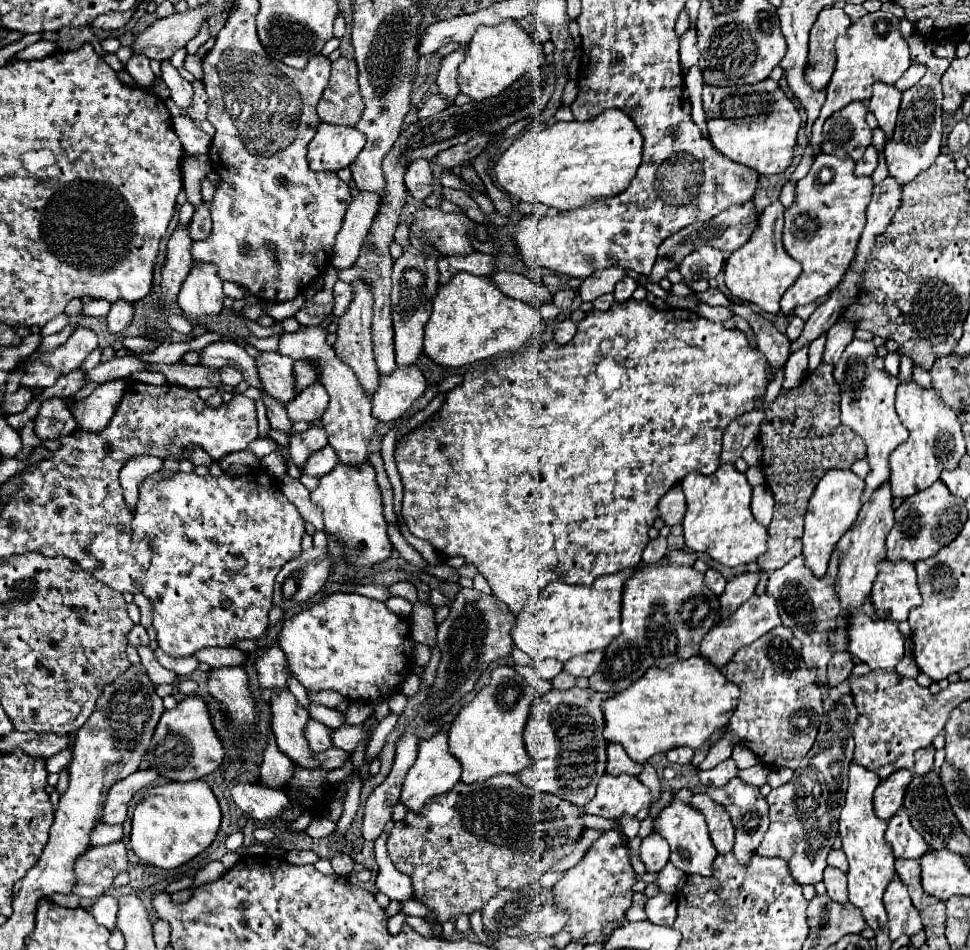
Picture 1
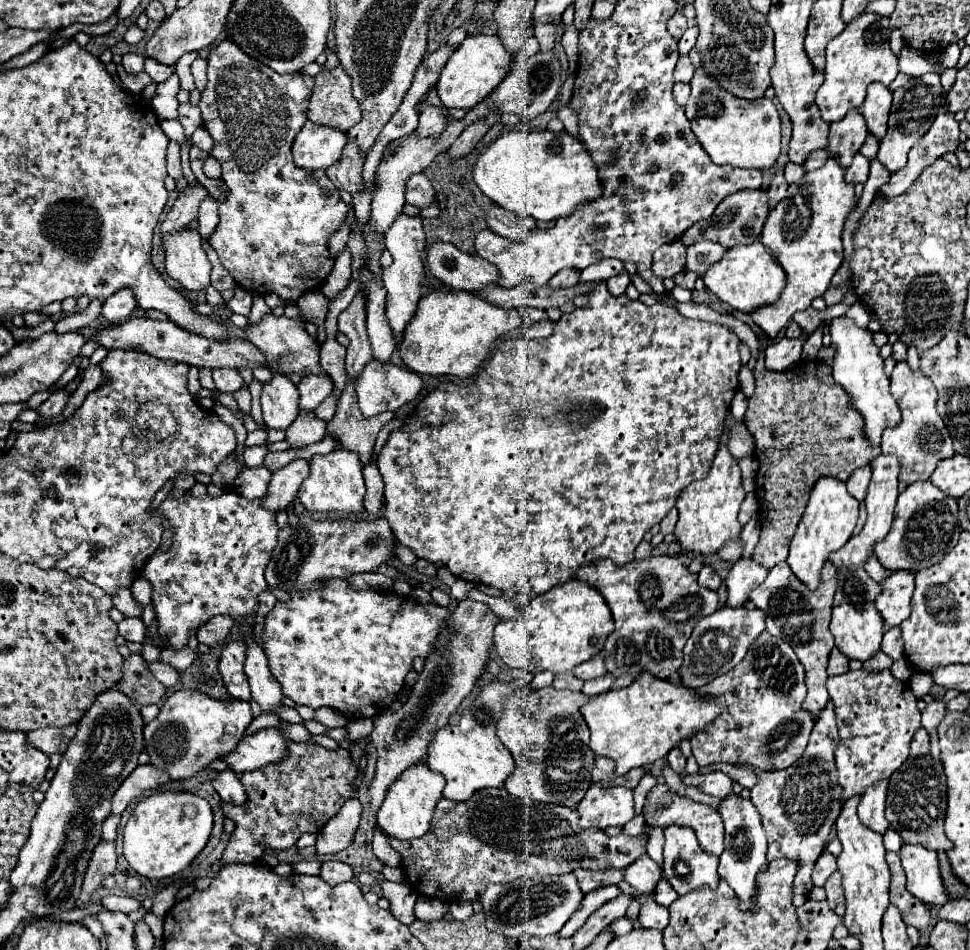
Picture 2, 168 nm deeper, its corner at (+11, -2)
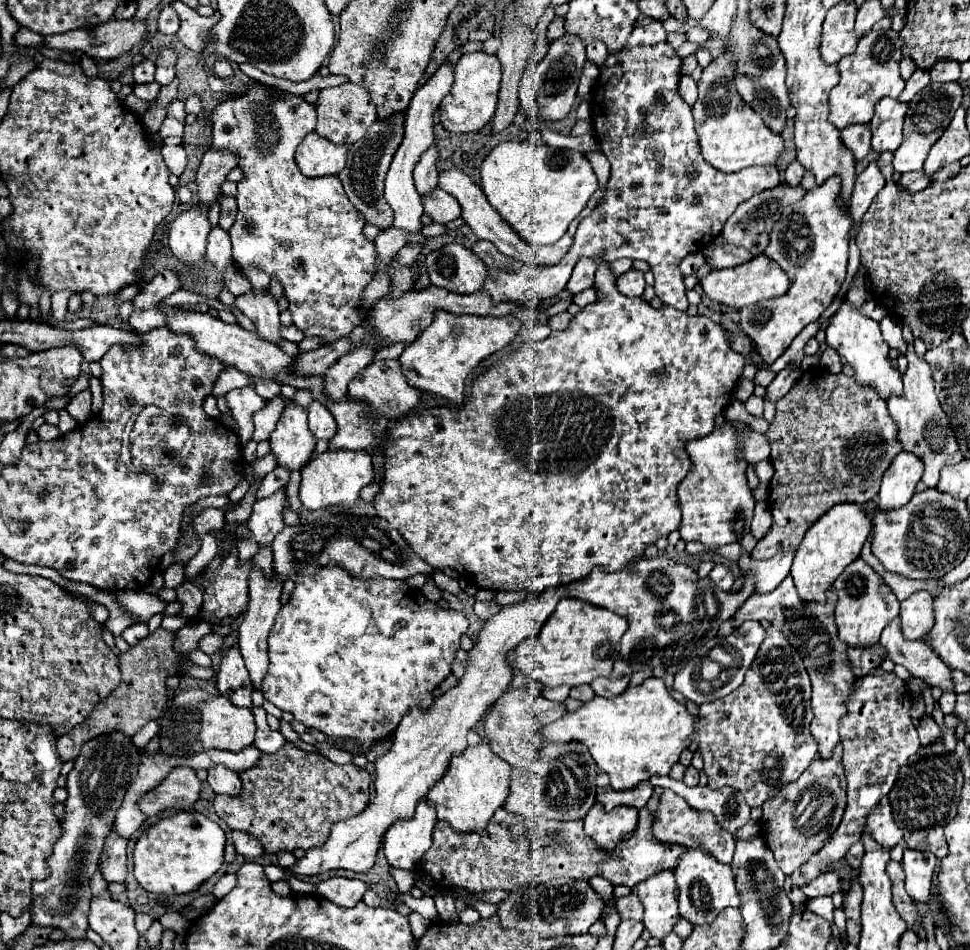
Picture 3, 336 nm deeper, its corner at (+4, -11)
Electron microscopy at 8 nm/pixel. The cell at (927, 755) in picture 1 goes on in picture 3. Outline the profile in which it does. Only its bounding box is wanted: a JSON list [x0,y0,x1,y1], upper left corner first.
[918,715,940,745]

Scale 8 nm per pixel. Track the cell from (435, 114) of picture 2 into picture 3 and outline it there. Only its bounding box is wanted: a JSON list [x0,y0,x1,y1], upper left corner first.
[414,145,438,197]

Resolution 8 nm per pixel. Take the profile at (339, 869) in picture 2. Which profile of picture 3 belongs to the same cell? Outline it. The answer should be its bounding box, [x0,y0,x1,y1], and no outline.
[316,877,368,907]

